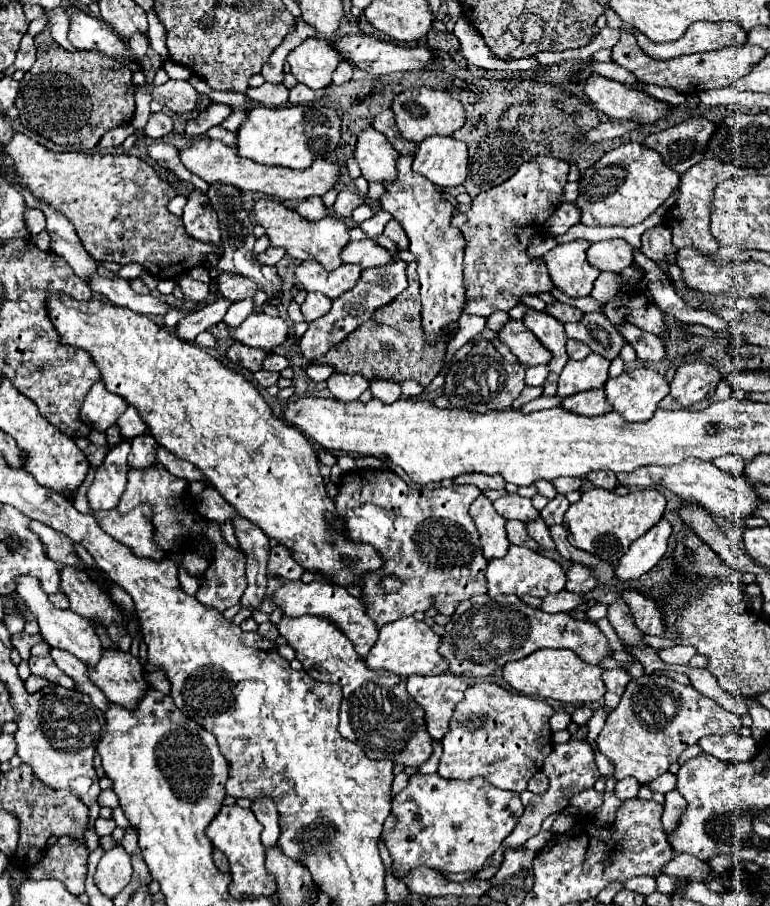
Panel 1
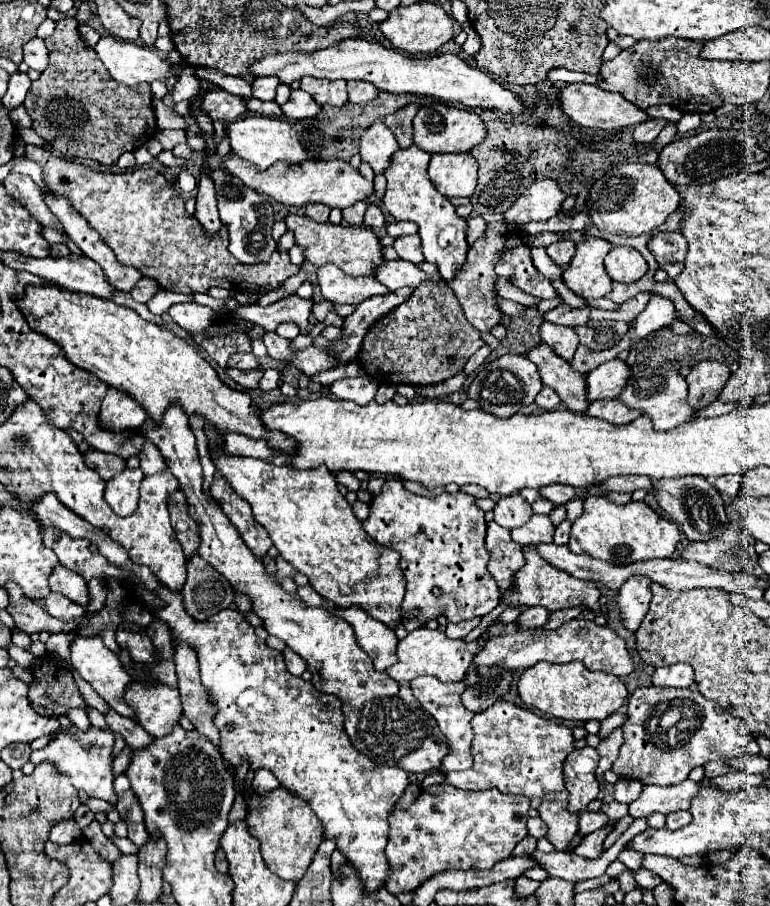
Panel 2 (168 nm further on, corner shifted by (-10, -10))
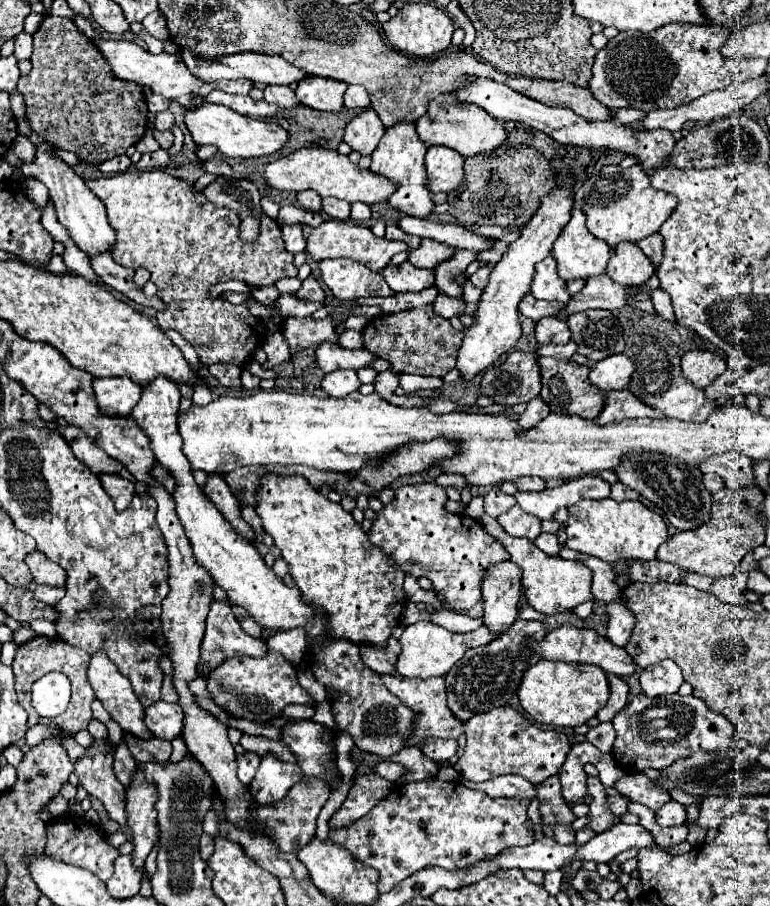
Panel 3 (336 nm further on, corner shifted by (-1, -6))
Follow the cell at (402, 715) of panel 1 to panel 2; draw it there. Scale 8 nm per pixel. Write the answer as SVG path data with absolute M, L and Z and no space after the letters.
M171 406L161 426L145 420L141 426L143 434L155 442L161 450L167 466L179 480L179 488L185 492L189 502L189 514L199 524L199 556L209 562L219 574L223 574L237 592L243 592L253 602L253 612L265 622L265 630L271 636L281 638L293 652L297 652L305 662L307 670L313 674L313 686L319 692L333 694L343 702L345 732L349 734L355 750L377 764L399 766L409 774L429 774L439 768L441 758L447 754L447 742L437 722L427 714L409 686L397 684L385 672L373 668L371 658L359 648L353 628L333 616L325 606L309 608L299 596L291 596L277 584L275 576L269 576L263 562L253 558L247 544L241 540L235 526L223 514L219 504L205 498L201 492L203 472L197 456L195 436L189 428L189 418L179 406Z

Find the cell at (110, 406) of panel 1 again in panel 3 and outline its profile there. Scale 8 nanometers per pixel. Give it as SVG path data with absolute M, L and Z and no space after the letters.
M96 378L94 392L102 414L122 416L130 414L130 410L138 404L142 386L130 378Z

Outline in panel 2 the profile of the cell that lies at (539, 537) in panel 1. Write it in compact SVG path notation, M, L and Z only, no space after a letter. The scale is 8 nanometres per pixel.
M531 516L531 522L527 526L511 530L511 538L517 544L529 546L529 544L541 544L541 542L553 542L555 526L551 524L549 516Z

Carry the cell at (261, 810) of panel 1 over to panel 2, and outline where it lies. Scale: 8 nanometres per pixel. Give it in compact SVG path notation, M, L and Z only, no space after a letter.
M269 770L255 772L255 778L253 778L253 790L255 790L255 794L265 796L265 794L273 792L275 788L279 788L279 780Z

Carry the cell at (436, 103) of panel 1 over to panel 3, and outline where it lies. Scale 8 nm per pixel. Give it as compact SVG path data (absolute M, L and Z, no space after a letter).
M450 92L436 96L430 102L428 112L416 122L416 132L426 142L426 146L446 146L456 150L464 158L476 154L494 154L508 140L508 130L504 128L504 124L498 122L498 118L494 118L480 106L474 106L470 102L460 102Z

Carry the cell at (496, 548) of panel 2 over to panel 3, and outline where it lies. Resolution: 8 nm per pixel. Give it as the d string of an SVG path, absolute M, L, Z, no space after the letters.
M504 562L502 566L492 566L482 582L484 598L484 626L500 636L516 620L518 600L520 600L520 578L522 570L514 562Z

